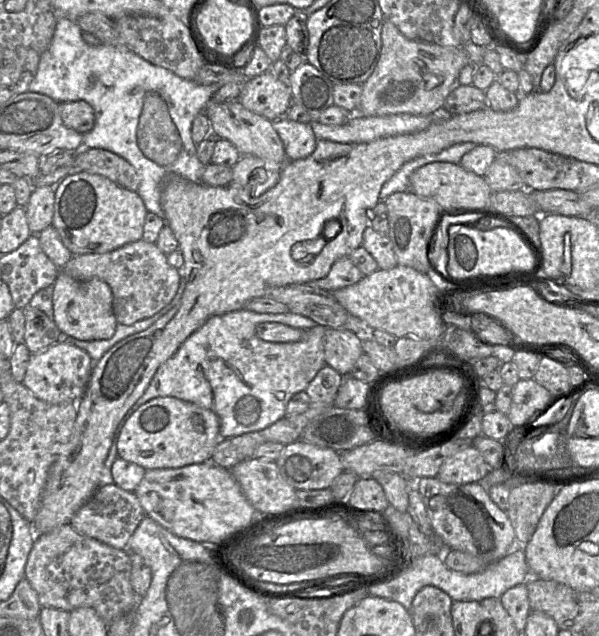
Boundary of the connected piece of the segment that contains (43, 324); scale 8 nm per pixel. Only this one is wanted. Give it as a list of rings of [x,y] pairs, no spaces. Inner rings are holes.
[[[30,305],[23,309],[25,315],[25,335],[23,343],[31,354],[62,342],[62,333],[44,312]]]

